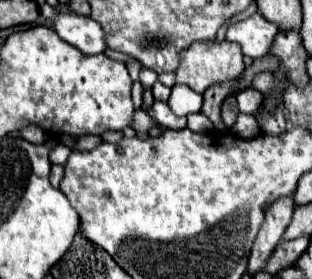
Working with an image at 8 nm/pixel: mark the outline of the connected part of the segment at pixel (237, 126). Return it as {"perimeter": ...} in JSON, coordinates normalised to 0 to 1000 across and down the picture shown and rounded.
{"perimeter":[[[766,409],[766,423],[740,459],[740,473],[769,495],[795,502],[827,487],[837,466],[814,412]]]}

